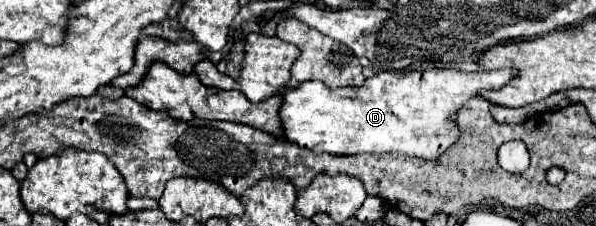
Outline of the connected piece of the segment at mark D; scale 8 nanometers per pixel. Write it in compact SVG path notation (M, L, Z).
M427 68L427 70L401 70L401 72L377 72L365 80L363 86L343 86L331 90L327 84L313 80L301 82L295 90L283 92L283 106L279 116L283 120L285 138L301 148L313 152L329 152L337 156L353 154L395 154L417 158L439 158L459 140L459 124L453 118L467 100L477 98L481 90L499 90L519 74L515 68L489 70L489 72L461 72L453 68Z

